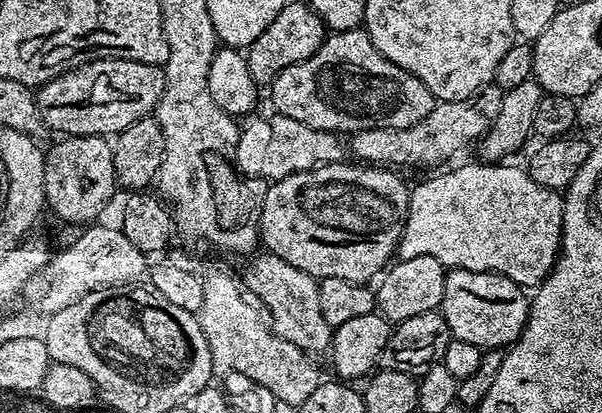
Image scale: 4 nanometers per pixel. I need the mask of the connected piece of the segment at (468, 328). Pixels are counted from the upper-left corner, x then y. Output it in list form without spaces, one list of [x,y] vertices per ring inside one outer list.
[[[454,267],[445,272],[443,293],[445,296],[439,310],[447,321],[452,338],[468,341],[482,349],[505,349],[516,343],[523,333],[531,299],[528,294],[519,293],[515,281],[496,275],[493,271],[472,271]]]

